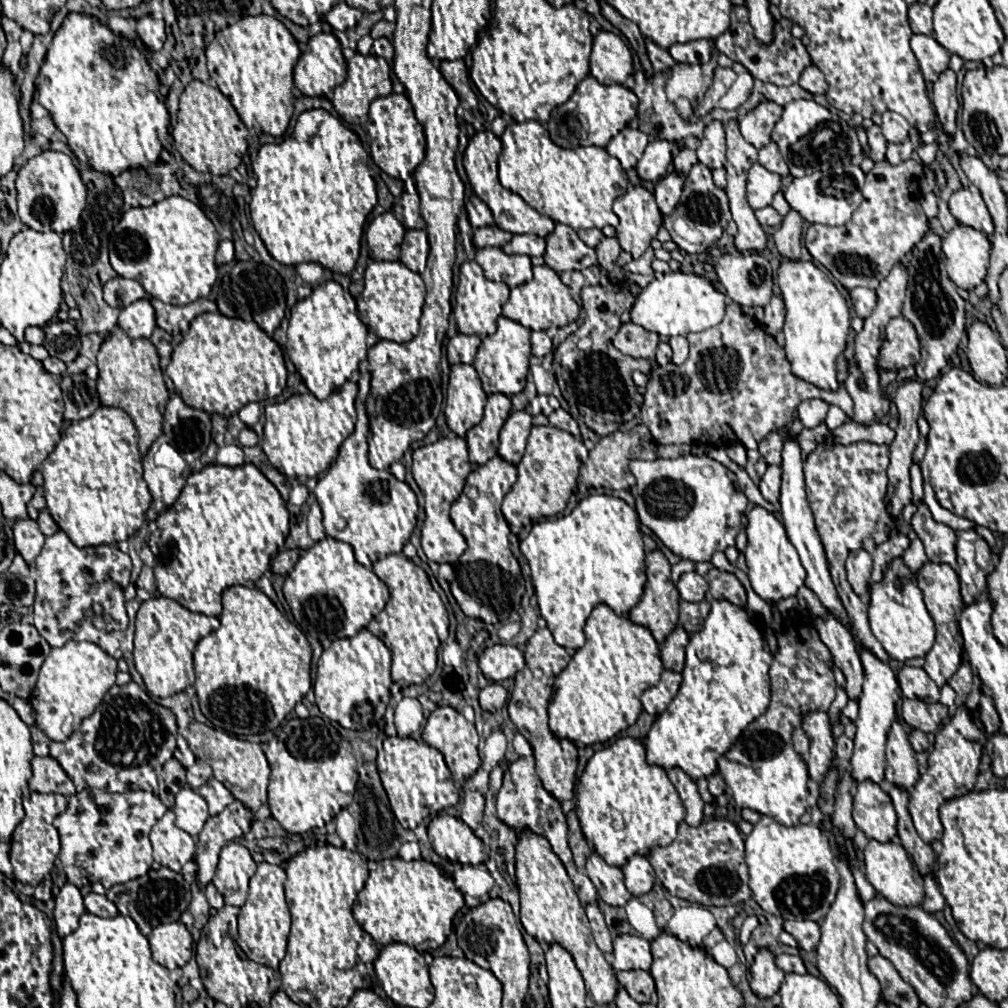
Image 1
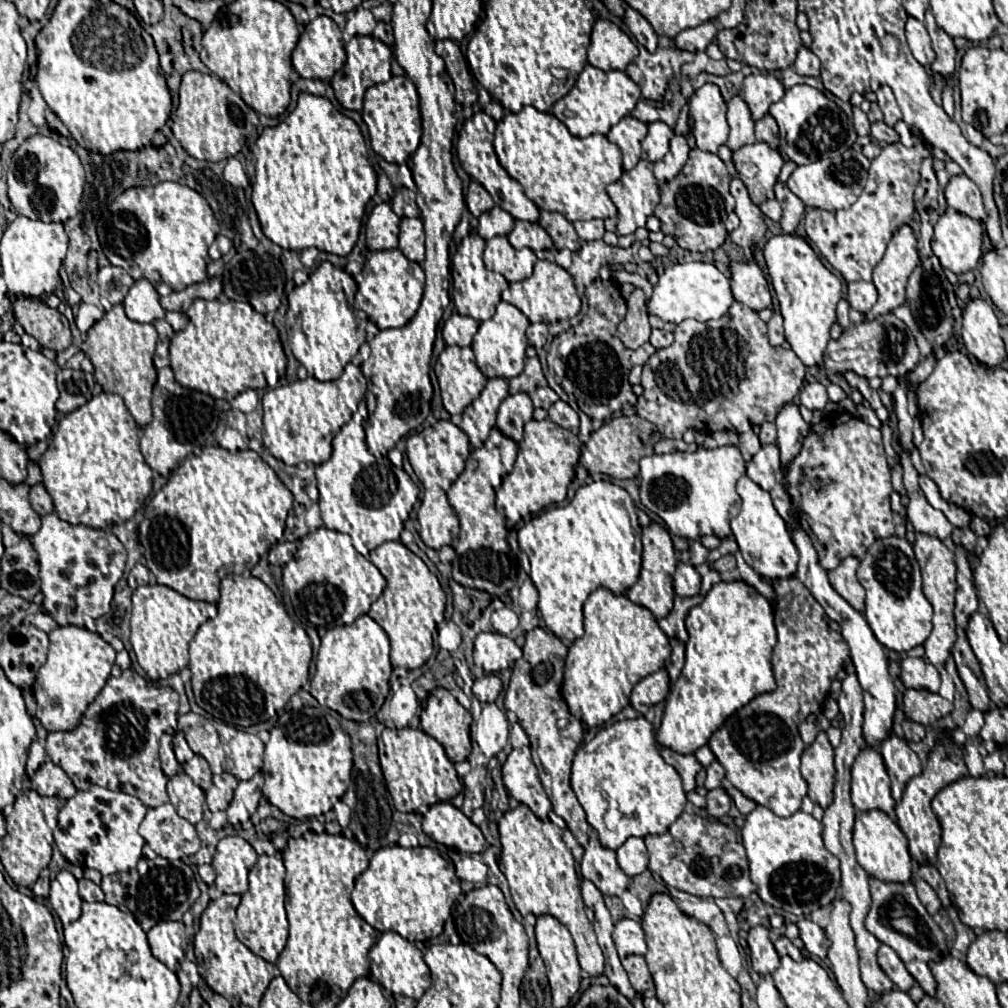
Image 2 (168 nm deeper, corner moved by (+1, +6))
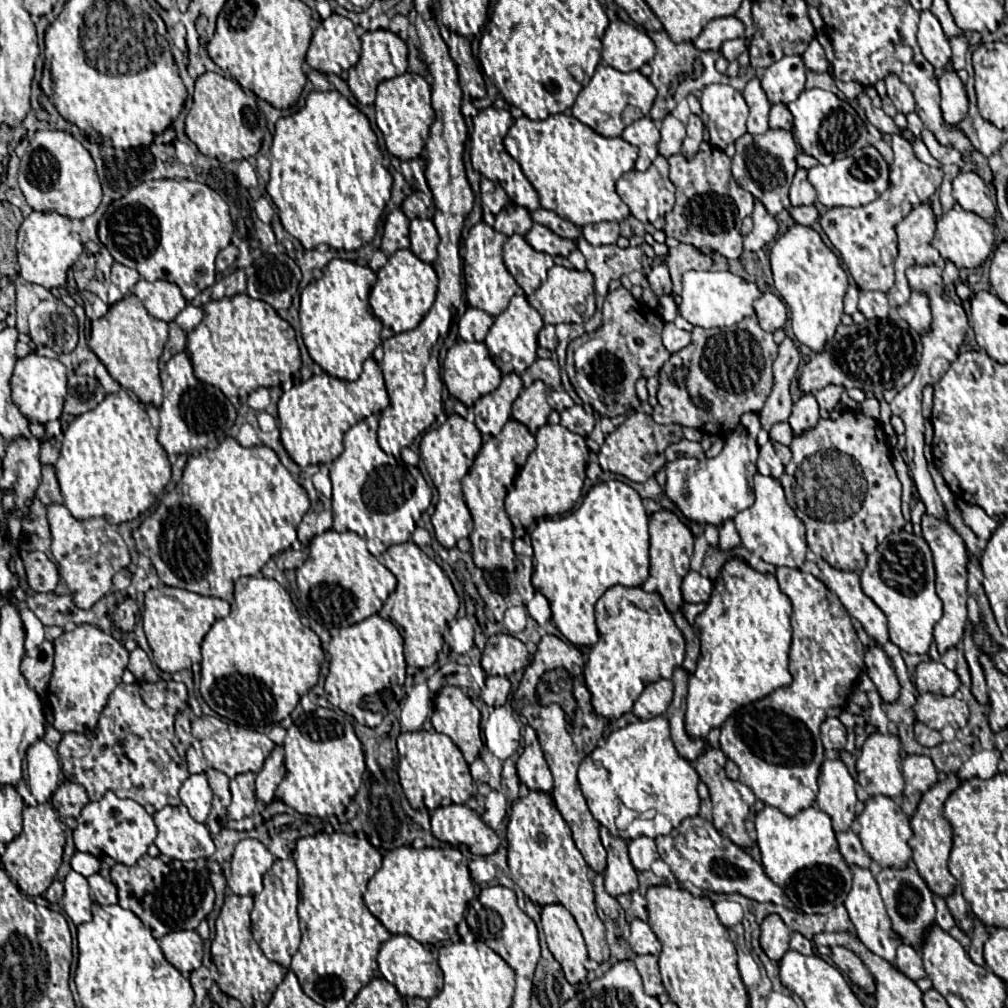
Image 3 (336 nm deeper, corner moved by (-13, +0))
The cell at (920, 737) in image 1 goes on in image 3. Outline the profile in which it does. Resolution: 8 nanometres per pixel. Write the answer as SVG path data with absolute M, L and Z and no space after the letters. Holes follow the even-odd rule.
M915 723L915 739L921 743L921 745L925 745L925 747L935 747L935 745L939 745L943 739L941 739L941 735L939 735L939 731L935 731L935 729L931 729L931 727L927 727L925 723Z

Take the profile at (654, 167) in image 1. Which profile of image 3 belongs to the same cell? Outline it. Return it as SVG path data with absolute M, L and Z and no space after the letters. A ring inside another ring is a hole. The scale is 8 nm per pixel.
M667 115L661 121L661 141L659 141L659 155L669 159L671 155L681 153L681 143L685 139L685 125L677 121L673 115Z

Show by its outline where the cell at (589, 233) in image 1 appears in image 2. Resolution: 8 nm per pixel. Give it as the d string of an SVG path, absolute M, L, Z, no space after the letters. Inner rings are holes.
M589 219L589 221L575 221L575 231L583 241L595 241L601 239L605 233L601 219Z

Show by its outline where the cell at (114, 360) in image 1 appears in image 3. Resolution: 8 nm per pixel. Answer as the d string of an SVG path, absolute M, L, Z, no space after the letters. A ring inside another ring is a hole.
M127 295L119 303L111 305L105 317L93 321L89 347L121 387L133 391L133 395L141 403L151 403L153 407L159 409L163 401L163 389L159 379L159 357L167 341L169 341L167 323L153 319L135 295Z

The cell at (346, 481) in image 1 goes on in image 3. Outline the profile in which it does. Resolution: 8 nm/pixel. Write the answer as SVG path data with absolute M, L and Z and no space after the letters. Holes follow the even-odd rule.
M363 419L355 423L345 433L345 451L331 463L331 483L333 483L333 529L343 531L355 531L363 541L369 545L369 553L379 557L383 551L387 551L391 545L407 543L415 531L415 519L413 513L423 513L431 505L432 492L425 483L423 475L417 467L409 466L405 469L397 463L395 457L389 457L377 443L377 421Z

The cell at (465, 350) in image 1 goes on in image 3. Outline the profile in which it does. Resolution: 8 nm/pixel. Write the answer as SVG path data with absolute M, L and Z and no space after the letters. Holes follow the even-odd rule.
M469 307L467 313L458 321L459 337L463 341L479 341L481 343L485 339L487 331L491 329L491 325L493 325L491 315L487 315L485 311Z

